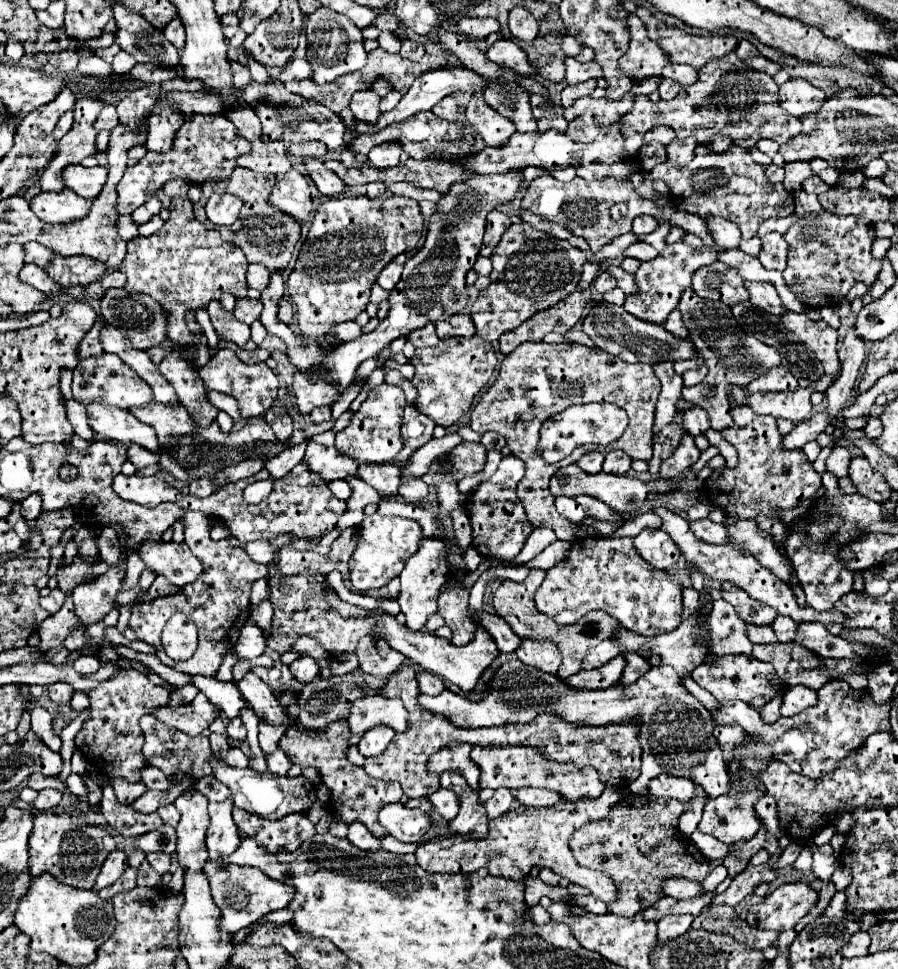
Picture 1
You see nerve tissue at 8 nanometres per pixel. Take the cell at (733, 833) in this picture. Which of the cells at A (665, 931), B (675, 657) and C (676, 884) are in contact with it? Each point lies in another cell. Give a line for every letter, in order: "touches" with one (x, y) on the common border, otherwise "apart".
A: apart
B: touches (725, 792)
C: apart

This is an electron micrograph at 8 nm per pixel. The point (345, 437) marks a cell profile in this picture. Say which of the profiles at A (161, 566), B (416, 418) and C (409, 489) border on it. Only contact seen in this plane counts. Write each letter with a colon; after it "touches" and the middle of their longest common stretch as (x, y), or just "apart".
A: apart
B: touches (400, 432)
C: apart

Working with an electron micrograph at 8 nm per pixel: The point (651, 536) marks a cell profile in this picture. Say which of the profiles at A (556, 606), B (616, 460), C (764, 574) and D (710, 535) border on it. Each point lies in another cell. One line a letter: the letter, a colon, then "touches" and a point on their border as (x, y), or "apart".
A: touches (645, 559)
B: apart
C: touches (673, 541)
D: apart

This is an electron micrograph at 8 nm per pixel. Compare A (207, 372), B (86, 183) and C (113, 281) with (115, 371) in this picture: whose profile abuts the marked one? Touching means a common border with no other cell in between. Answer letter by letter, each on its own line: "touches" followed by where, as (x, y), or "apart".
A: apart
B: apart
C: apart

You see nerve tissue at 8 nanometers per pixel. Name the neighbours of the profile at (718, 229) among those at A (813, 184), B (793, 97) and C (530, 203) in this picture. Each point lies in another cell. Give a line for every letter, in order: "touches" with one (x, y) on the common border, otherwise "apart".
A: apart
B: apart
C: touches (711, 235)

